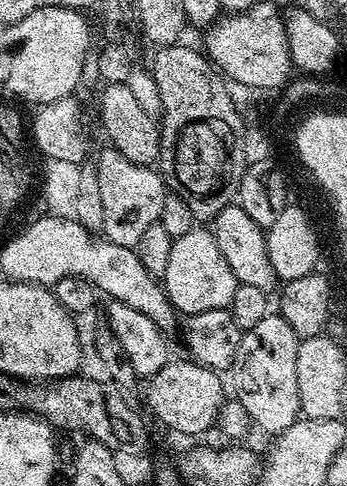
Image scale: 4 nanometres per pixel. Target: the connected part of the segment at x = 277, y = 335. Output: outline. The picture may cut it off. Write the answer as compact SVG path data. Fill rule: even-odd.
M269 312L241 335L237 359L233 361L231 390L247 410L252 425L265 434L278 436L302 417L299 379L295 373L298 334L277 312Z

